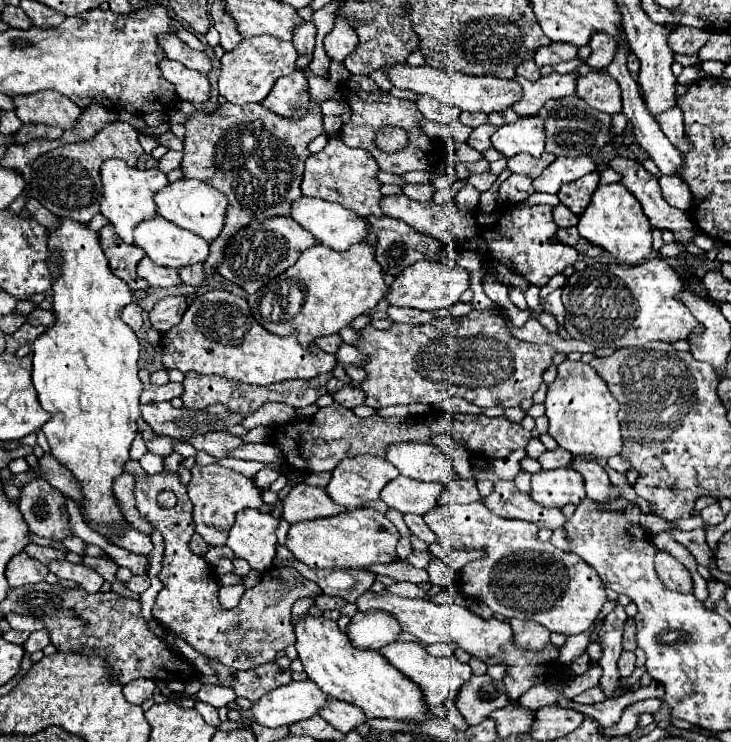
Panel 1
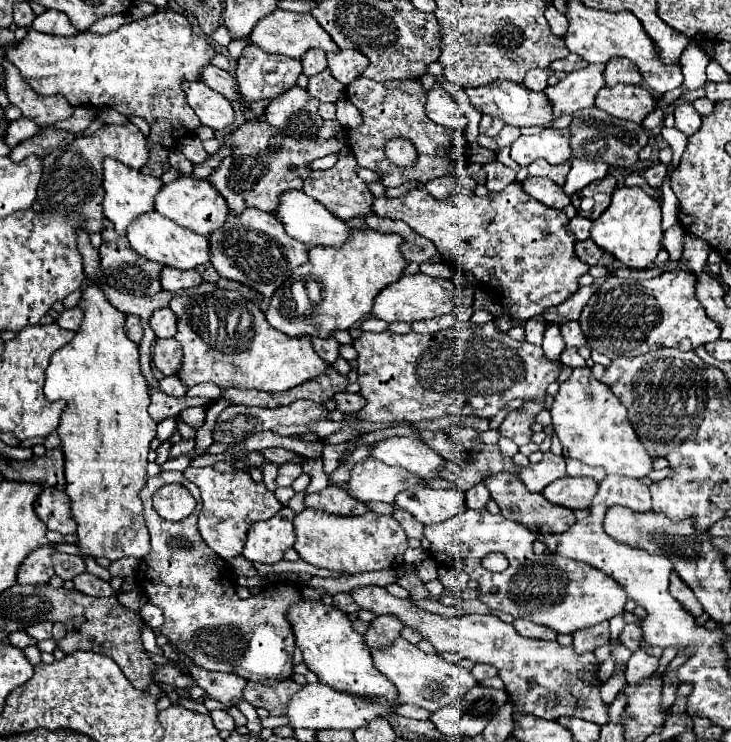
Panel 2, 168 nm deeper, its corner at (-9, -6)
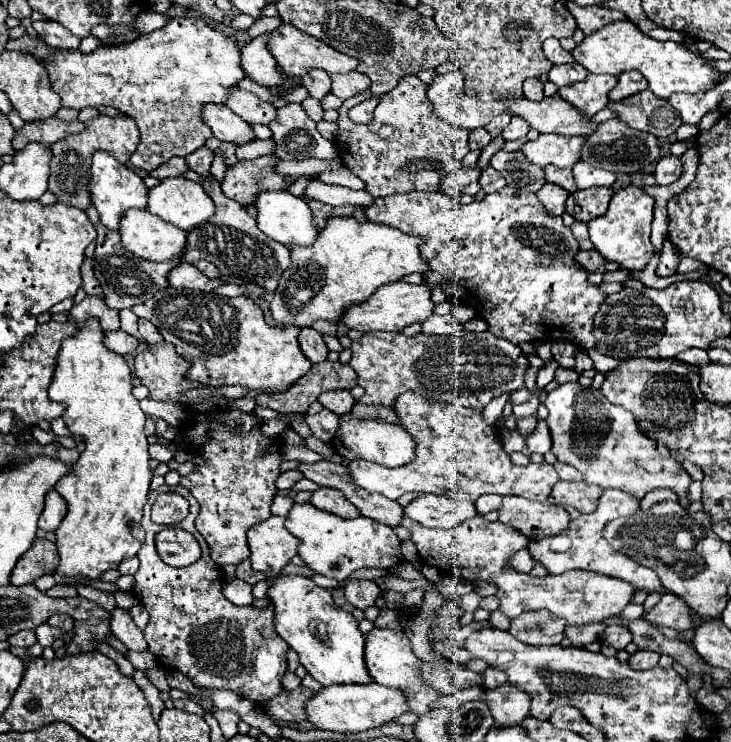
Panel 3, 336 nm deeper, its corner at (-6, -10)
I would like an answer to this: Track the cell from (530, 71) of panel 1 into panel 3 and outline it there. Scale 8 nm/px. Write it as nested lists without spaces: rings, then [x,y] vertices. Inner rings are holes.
[[[527,79],[523,83],[523,93],[531,101],[541,101],[543,99],[543,83],[539,79]]]

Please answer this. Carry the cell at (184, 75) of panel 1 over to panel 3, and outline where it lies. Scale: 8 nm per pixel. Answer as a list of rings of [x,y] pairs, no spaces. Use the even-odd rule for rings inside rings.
[[[207,105],[203,107],[203,119],[207,125],[213,129],[213,135],[219,141],[227,141],[233,145],[245,145],[255,139],[255,133],[249,123],[239,119],[229,107],[219,107],[219,105]]]

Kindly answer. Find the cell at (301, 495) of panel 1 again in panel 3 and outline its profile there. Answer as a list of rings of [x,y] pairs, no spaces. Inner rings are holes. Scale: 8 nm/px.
[[[319,487],[313,497],[311,497],[311,503],[323,511],[329,511],[333,515],[339,515],[339,517],[345,517],[345,519],[353,519],[353,517],[359,517],[359,511],[353,503],[349,503],[345,499],[345,495],[341,491],[335,491],[335,489],[327,489],[327,487]]]

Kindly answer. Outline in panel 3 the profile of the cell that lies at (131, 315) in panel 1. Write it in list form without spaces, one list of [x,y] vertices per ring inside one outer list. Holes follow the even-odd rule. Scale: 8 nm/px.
[[[119,329],[119,331],[113,331],[113,333],[105,333],[103,343],[105,343],[105,347],[107,347],[109,351],[115,351],[117,355],[127,355],[127,353],[135,351],[137,345],[139,345],[137,337],[129,335],[129,333],[121,331],[121,329]]]

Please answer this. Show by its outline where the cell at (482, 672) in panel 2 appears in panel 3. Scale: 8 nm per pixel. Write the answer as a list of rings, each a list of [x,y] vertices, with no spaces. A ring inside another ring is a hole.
[[[489,667],[483,673],[483,677],[485,677],[485,687],[499,687],[499,683],[507,681],[507,675],[501,669],[495,669],[495,667]]]

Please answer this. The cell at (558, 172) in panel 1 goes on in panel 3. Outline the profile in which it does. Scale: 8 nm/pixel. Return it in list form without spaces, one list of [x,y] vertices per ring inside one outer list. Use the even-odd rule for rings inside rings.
[[[585,161],[575,163],[573,167],[573,175],[575,175],[575,185],[577,189],[589,189],[589,187],[611,187],[615,183],[615,173],[591,167]]]

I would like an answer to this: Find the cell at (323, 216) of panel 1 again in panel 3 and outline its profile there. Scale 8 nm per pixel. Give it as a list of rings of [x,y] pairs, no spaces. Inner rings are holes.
[[[263,191],[257,195],[255,199],[255,219],[257,219],[257,227],[271,239],[283,243],[285,247],[293,247],[293,245],[311,245],[315,241],[317,235],[317,227],[313,225],[313,217],[311,217],[311,209],[309,205],[301,199],[291,195],[289,191]]]

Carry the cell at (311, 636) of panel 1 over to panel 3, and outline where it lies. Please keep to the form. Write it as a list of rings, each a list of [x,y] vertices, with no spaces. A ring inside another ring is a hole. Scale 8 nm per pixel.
[[[279,575],[267,589],[267,599],[275,611],[277,635],[297,651],[301,665],[323,687],[337,683],[371,683],[365,669],[363,647],[365,635],[359,631],[359,621],[333,603],[331,591],[315,585],[303,575]]]

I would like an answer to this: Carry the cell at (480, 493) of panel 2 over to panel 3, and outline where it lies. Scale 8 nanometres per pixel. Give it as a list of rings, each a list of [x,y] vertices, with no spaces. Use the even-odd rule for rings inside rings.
[[[483,495],[483,497],[479,497],[477,503],[475,503],[477,513],[479,513],[479,515],[485,515],[485,513],[489,513],[489,511],[497,511],[497,509],[501,507],[501,501],[503,501],[501,495]]]

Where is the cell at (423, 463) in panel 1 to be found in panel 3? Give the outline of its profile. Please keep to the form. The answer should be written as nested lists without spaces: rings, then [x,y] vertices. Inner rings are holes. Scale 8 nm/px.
[[[351,413],[339,417],[339,431],[333,437],[333,447],[343,459],[365,459],[385,467],[401,467],[409,463],[409,459],[415,459],[415,441],[401,425],[381,419],[357,419]]]

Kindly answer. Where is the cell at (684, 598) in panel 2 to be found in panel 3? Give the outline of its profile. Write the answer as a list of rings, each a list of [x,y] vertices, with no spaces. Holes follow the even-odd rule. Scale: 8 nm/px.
[[[665,593],[651,611],[643,613],[643,617],[653,625],[665,625],[675,631],[687,631],[693,627],[691,609],[687,607],[687,603],[683,603],[683,599],[671,593]]]

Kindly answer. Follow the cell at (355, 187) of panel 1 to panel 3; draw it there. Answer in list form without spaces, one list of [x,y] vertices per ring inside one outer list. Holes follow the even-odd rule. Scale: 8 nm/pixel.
[[[307,201],[307,203],[309,203],[309,207],[311,207],[311,211],[313,211],[313,223],[315,223],[315,227],[323,229],[333,207],[323,205],[323,203],[317,203],[317,201]]]

